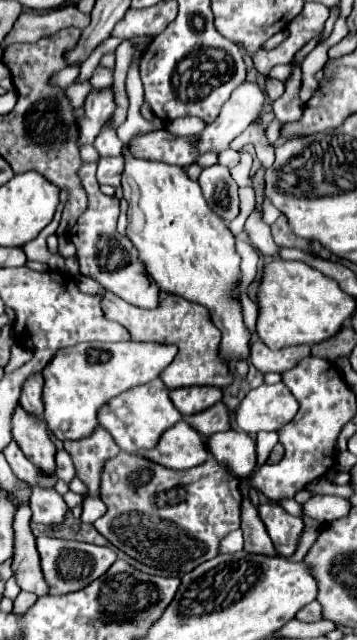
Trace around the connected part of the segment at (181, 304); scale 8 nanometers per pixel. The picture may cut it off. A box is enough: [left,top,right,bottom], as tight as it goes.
[77,278,233,390]

